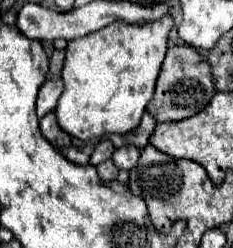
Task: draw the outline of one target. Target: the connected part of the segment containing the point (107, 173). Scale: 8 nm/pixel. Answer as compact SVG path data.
M104 161L96 169L98 169L98 175L100 175L102 181L114 181L118 177L118 169L112 161Z

